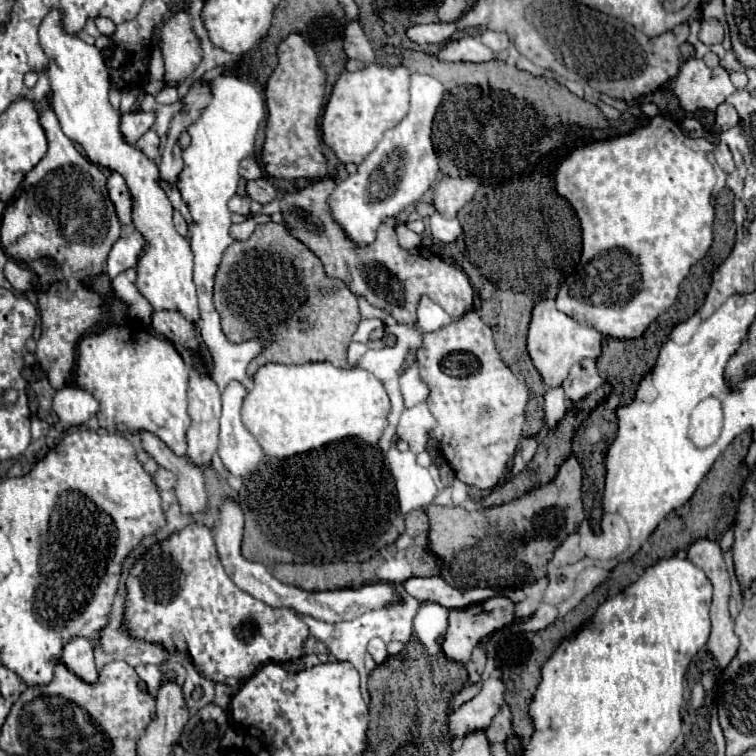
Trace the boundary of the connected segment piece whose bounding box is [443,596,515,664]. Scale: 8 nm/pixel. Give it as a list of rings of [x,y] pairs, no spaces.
[[[505,596],[489,598],[481,604],[475,604],[475,606],[463,608],[463,610],[451,610],[449,612],[449,628],[447,628],[447,634],[445,634],[445,640],[443,640],[445,656],[451,658],[451,660],[457,660],[461,664],[467,664],[469,658],[471,658],[471,650],[481,640],[485,640],[491,632],[509,624],[513,618],[515,618],[515,604]]]

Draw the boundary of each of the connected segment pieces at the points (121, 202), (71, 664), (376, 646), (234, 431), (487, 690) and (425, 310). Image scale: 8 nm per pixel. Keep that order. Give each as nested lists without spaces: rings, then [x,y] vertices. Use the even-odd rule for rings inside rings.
[[[113,172],[107,178],[107,190],[109,190],[111,202],[115,204],[119,222],[121,224],[131,224],[131,196],[129,196],[125,180],[117,172]]]
[[[71,638],[65,646],[63,646],[63,654],[61,654],[61,662],[79,678],[83,678],[85,682],[95,682],[97,680],[97,670],[95,670],[95,662],[93,662],[93,646],[87,638]]]
[[[373,638],[371,642],[369,642],[369,654],[373,656],[373,660],[377,662],[377,664],[381,664],[389,654],[387,654],[387,648],[385,648],[385,642],[381,640],[381,638]]]
[[[229,382],[221,394],[221,434],[219,434],[219,456],[223,466],[233,476],[247,476],[253,472],[263,458],[263,450],[253,434],[241,422],[241,402],[247,388],[239,382]]]
[[[489,678],[483,682],[481,692],[449,712],[449,734],[451,738],[465,738],[475,730],[485,730],[491,718],[501,706],[505,706],[505,684],[501,678]]]
[[[423,298],[417,310],[417,320],[419,320],[419,332],[423,334],[425,330],[437,330],[441,326],[447,326],[451,322],[451,316],[435,302]]]

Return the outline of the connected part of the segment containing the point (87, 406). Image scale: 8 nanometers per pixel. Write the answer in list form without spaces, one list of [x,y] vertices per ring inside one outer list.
[[[63,386],[55,392],[53,410],[59,416],[59,430],[69,430],[73,426],[81,426],[99,410],[97,400],[75,386]]]

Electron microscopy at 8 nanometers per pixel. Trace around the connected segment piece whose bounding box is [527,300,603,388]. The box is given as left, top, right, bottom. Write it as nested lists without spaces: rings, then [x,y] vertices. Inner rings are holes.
[[[541,300],[533,308],[533,318],[529,324],[529,336],[527,336],[527,352],[541,374],[543,382],[551,388],[561,386],[563,380],[569,374],[569,368],[583,360],[583,358],[599,358],[601,354],[601,340],[603,336],[589,326],[583,326],[569,318],[567,314],[559,312],[555,308],[555,300]]]

